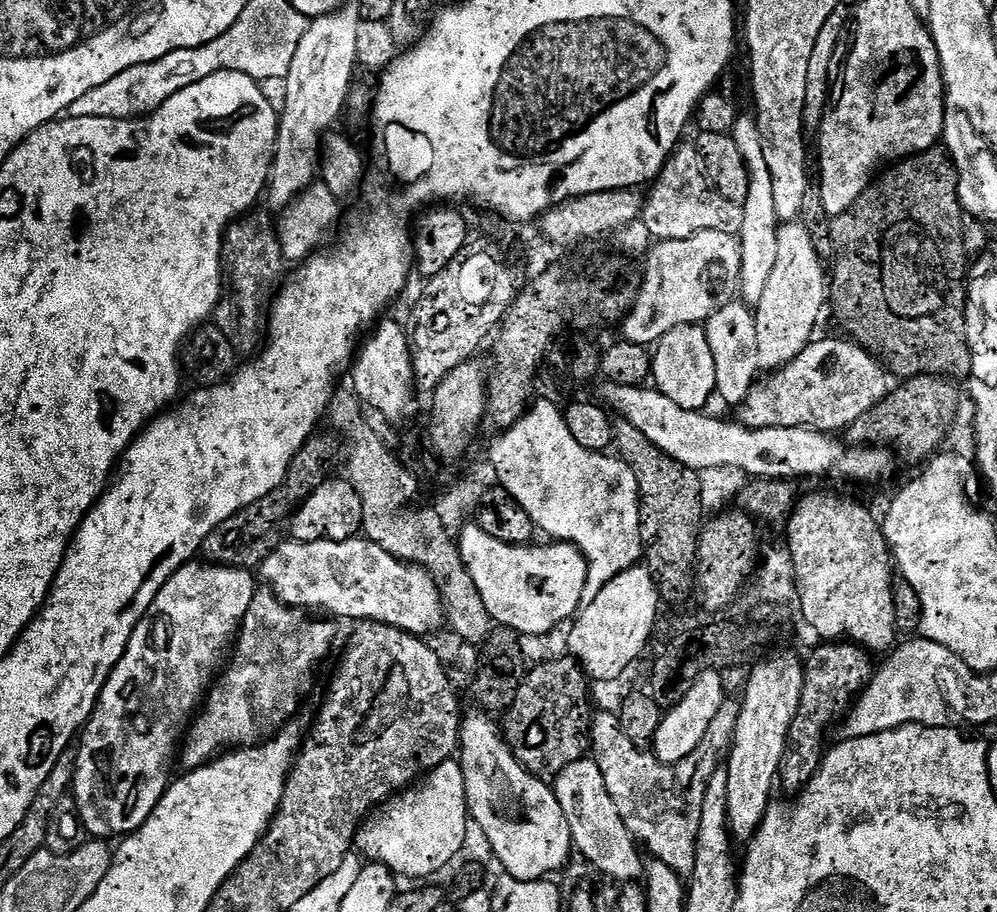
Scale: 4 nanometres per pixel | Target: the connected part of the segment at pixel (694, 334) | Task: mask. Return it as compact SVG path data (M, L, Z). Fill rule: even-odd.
M683 324L670 330L670 334L666 334L655 345L651 357L651 375L657 392L666 394L670 402L678 402L678 406L691 412L707 409L708 399L716 392L716 371L708 333L701 325Z

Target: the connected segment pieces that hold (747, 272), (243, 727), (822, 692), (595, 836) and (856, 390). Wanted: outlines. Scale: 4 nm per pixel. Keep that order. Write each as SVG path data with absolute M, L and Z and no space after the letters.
M748 114L741 115L730 134L734 142L738 142L738 150L742 150L750 178L750 190L743 203L742 230L738 237L742 250L739 291L743 303L756 306L762 298L762 290L766 290L766 282L770 282L774 261L778 258L778 230L782 222L774 210L774 178L770 176L770 166L766 166L766 154L762 154L762 138L755 119Z
M271 590L257 591L240 625L232 665L225 667L224 677L222 672L213 683L194 723L187 729L178 756L185 769L203 768L225 750L255 746L275 736L285 722L291 721L288 719L300 704L300 687L327 658L336 636L335 626L327 624L332 622L311 620L308 616L311 615L307 611L283 604Z
M820 642L820 645L803 661L804 681L802 682L802 698L798 702L798 714L794 714L794 722L790 722L790 734L786 742L786 750L780 763L779 787L791 794L803 792L805 786L814 778L824 760L826 745L829 743L828 731L837 727L838 721L852 707L857 696L863 692L874 671L874 660L867 648L851 642Z
M585 758L566 766L554 781L554 791L562 806L562 814L566 814L566 822L570 822L575 851L581 852L585 856L581 857L597 873L605 872L610 879L619 882L636 882L645 875L646 864L640 861L637 841L632 839L630 830L626 830L622 814L618 814L618 806L614 806L614 798L610 798L610 790L600 783L595 760Z
M813 339L785 368L775 369L769 380L761 379L753 383L748 391L748 397L739 405L739 423L745 428L814 428L818 432L829 434L847 430L870 406L885 400L890 391L890 373L877 357L873 356L866 348L851 339L844 340L820 340Z

